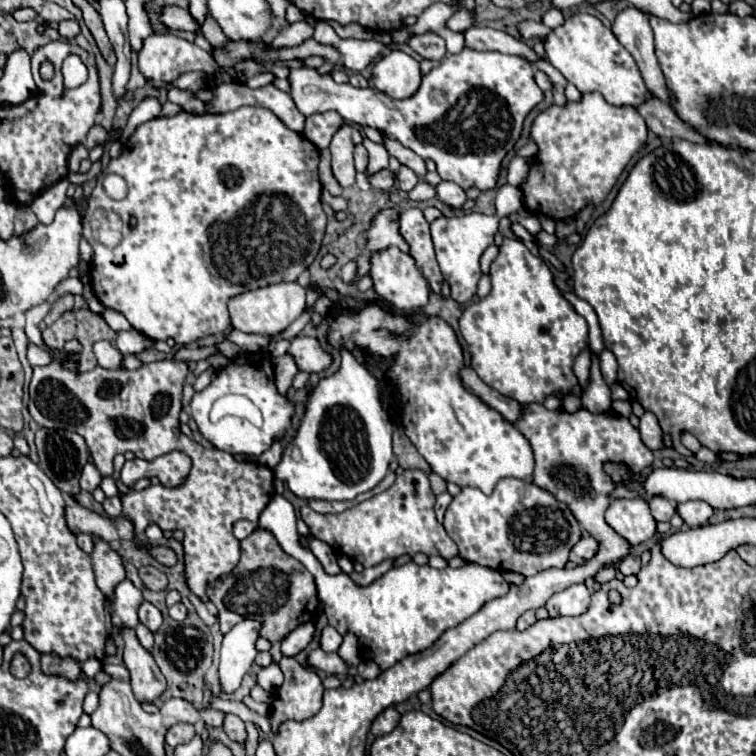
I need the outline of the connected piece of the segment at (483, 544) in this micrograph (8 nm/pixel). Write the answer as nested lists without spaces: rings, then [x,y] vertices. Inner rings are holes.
[[[519,478],[499,480],[491,496],[485,496],[479,488],[461,488],[445,512],[443,526],[457,544],[461,558],[523,576],[533,576],[547,568],[565,568],[571,548],[581,538],[581,526],[567,504]]]

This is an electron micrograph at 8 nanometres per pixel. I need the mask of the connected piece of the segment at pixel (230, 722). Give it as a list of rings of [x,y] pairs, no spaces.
[[[225,714],[223,716],[223,730],[225,734],[235,740],[235,742],[243,742],[247,738],[247,732],[245,732],[245,724],[239,716],[235,714]]]

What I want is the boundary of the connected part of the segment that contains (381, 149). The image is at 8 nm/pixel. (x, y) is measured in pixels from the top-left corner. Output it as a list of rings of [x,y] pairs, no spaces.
[[[363,140],[363,146],[367,148],[367,152],[369,152],[369,166],[367,166],[367,176],[371,176],[371,174],[375,174],[375,172],[379,172],[381,168],[387,168],[387,162],[389,162],[389,154],[387,154],[387,150],[385,150],[385,146],[383,144],[375,144],[375,142],[371,142],[371,140]]]

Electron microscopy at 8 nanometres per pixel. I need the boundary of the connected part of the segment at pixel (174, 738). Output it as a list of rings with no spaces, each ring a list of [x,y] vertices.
[[[175,724],[169,732],[167,732],[167,744],[169,746],[179,746],[189,742],[195,736],[195,728],[191,724]]]

